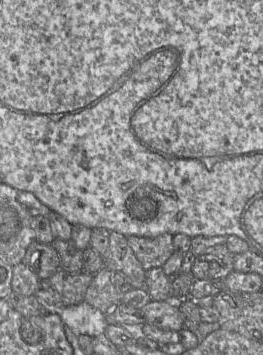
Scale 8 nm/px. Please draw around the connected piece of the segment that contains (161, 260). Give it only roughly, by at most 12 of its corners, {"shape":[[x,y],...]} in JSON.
{"shape":[[126,236],[147,271],[174,253],[173,236]]}

